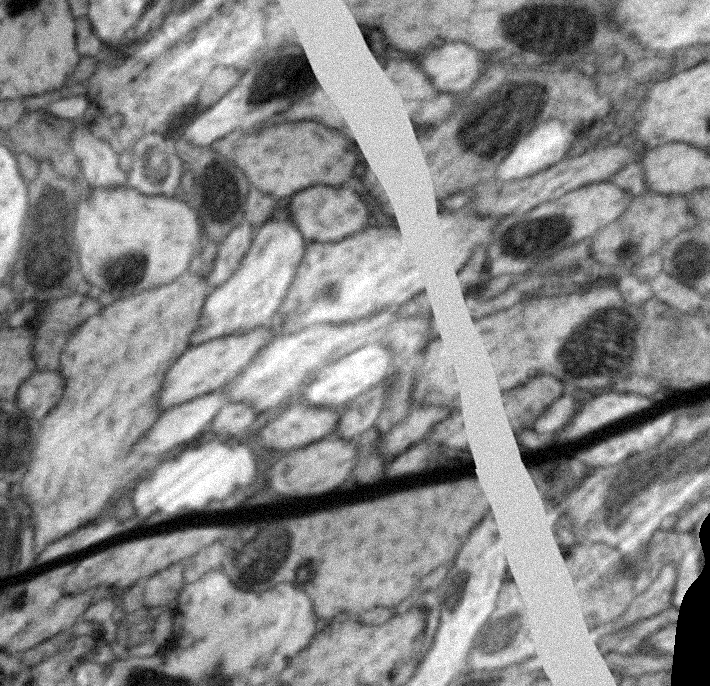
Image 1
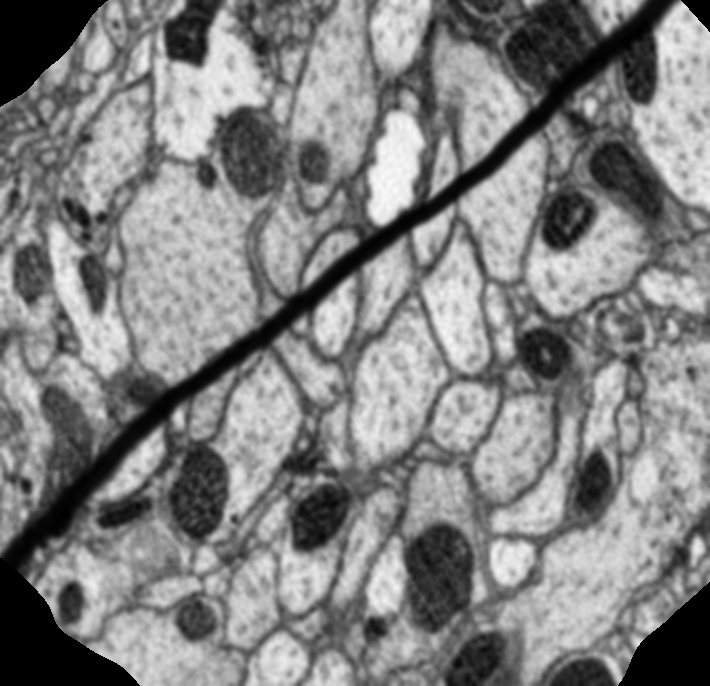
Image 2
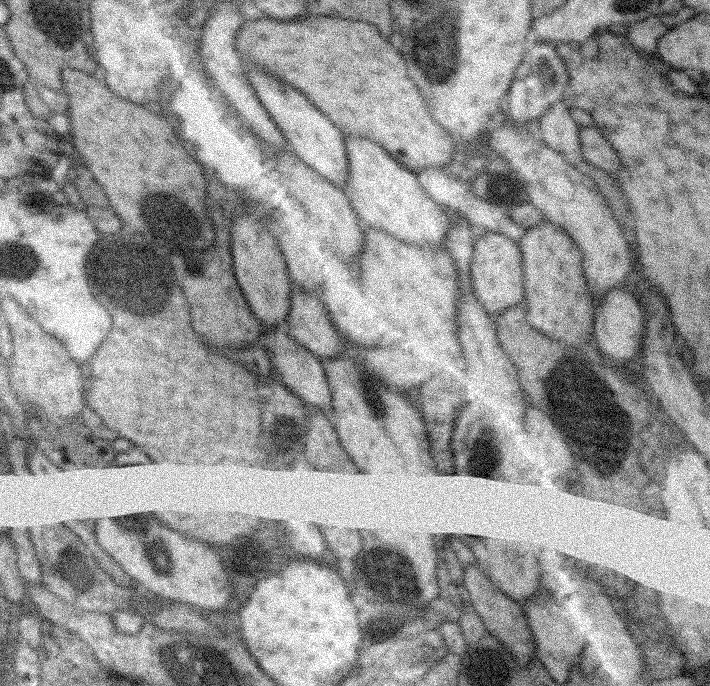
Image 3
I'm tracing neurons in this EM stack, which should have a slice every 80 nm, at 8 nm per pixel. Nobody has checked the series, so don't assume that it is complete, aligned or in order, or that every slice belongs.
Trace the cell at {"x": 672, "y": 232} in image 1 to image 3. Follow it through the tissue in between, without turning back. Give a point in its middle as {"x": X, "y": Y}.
{"x": 504, "y": 619}

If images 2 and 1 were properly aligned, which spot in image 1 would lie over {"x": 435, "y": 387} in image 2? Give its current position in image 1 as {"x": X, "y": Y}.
{"x": 324, "y": 250}

